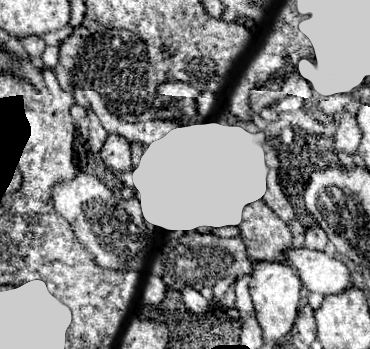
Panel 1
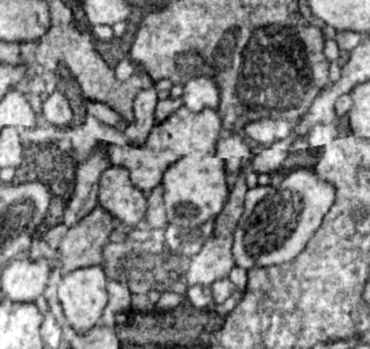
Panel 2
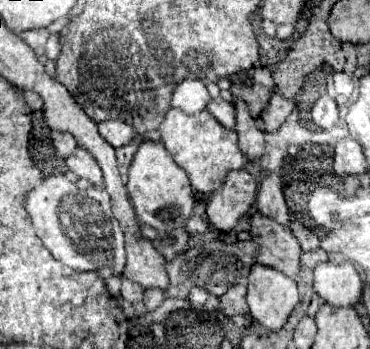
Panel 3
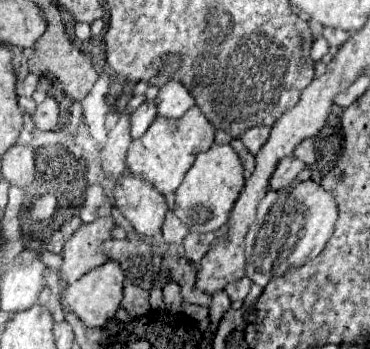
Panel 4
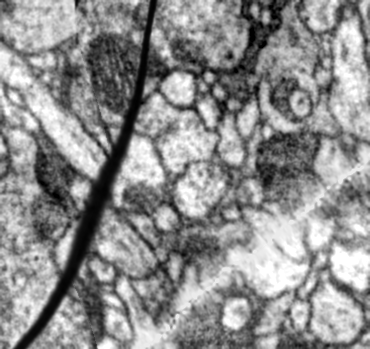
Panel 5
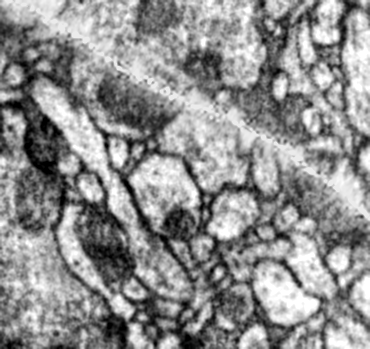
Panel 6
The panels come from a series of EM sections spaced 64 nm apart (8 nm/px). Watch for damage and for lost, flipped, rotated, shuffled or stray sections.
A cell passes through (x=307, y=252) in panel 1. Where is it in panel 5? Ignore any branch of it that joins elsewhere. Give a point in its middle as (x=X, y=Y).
(x=352, y=265)

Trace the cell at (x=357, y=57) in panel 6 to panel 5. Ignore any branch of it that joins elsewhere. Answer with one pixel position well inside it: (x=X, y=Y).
(x=350, y=95)

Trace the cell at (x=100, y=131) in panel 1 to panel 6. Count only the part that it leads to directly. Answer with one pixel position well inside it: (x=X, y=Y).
(x=70, y=165)

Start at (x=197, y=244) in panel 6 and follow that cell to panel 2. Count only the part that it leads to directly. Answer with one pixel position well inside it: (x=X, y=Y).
(x=155, y=215)

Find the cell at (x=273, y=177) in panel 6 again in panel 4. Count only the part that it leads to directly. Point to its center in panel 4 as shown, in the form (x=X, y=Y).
(x=112, y=156)

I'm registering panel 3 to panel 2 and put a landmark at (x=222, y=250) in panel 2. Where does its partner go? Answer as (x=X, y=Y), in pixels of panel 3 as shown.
(x=132, y=251)

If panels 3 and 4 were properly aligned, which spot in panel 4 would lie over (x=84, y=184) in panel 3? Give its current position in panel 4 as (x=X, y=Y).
(x=285, y=184)

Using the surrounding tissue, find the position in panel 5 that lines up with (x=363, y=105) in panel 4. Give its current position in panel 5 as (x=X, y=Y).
(x=18, y=133)

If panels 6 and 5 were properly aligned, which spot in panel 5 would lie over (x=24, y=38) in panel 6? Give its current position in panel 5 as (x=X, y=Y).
(x=24, y=62)

